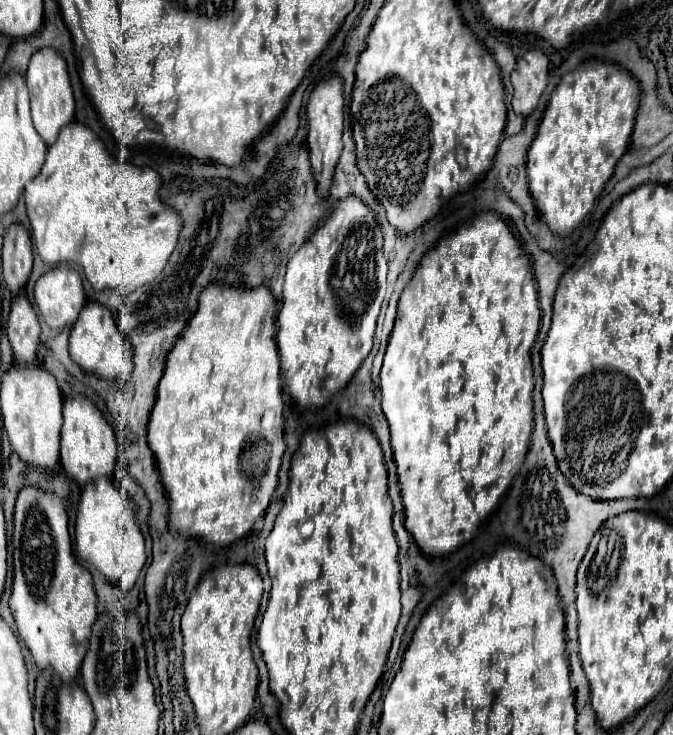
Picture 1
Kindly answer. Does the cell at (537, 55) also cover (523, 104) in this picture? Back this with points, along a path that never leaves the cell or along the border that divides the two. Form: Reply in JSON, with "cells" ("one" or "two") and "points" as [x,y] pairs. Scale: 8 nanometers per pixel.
{"cells":"one","points":[[523,90]]}

